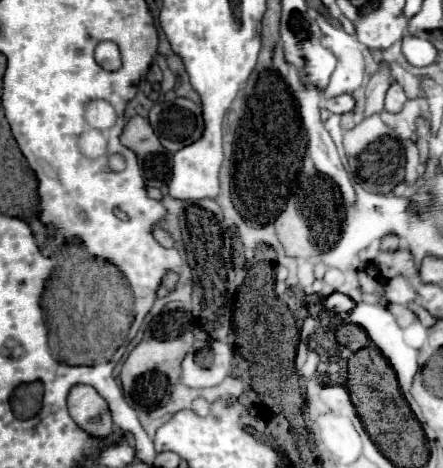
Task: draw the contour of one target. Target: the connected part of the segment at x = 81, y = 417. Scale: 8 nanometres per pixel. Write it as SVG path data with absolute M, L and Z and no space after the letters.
M75 385L69 393L69 415L93 439L103 441L113 433L107 401L89 385Z

